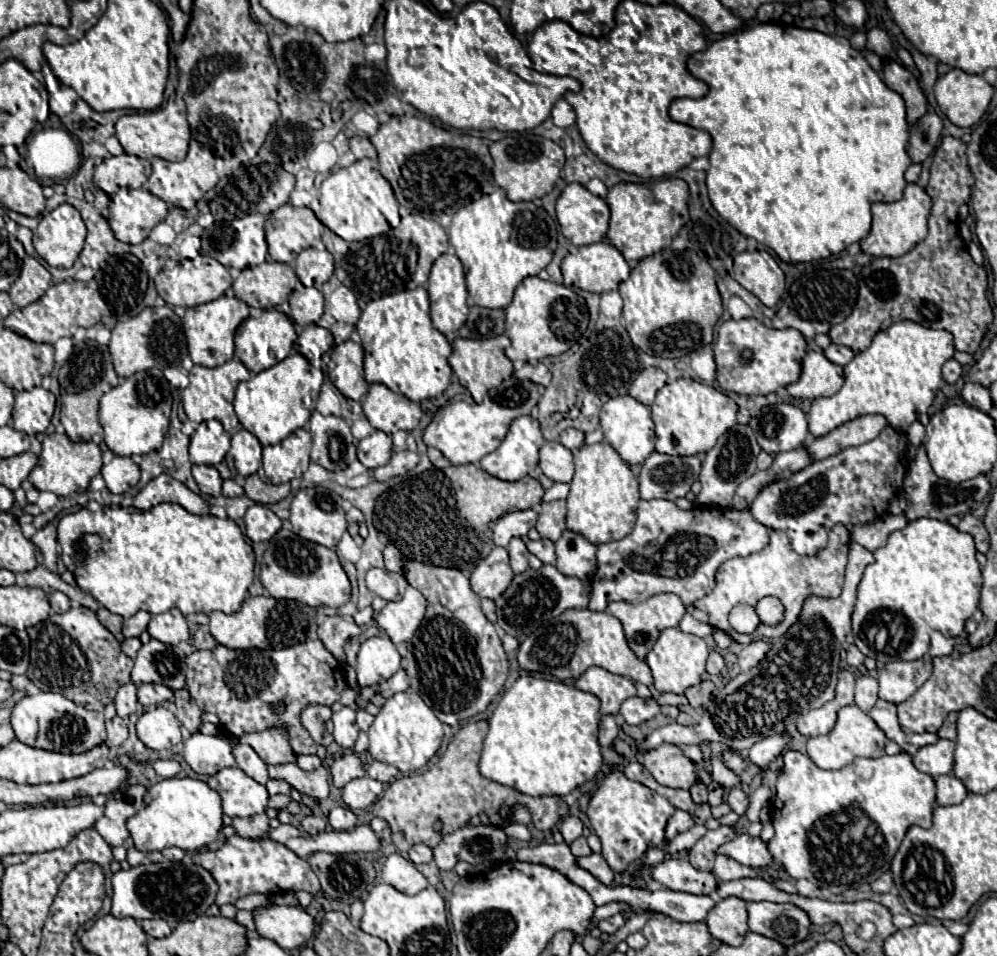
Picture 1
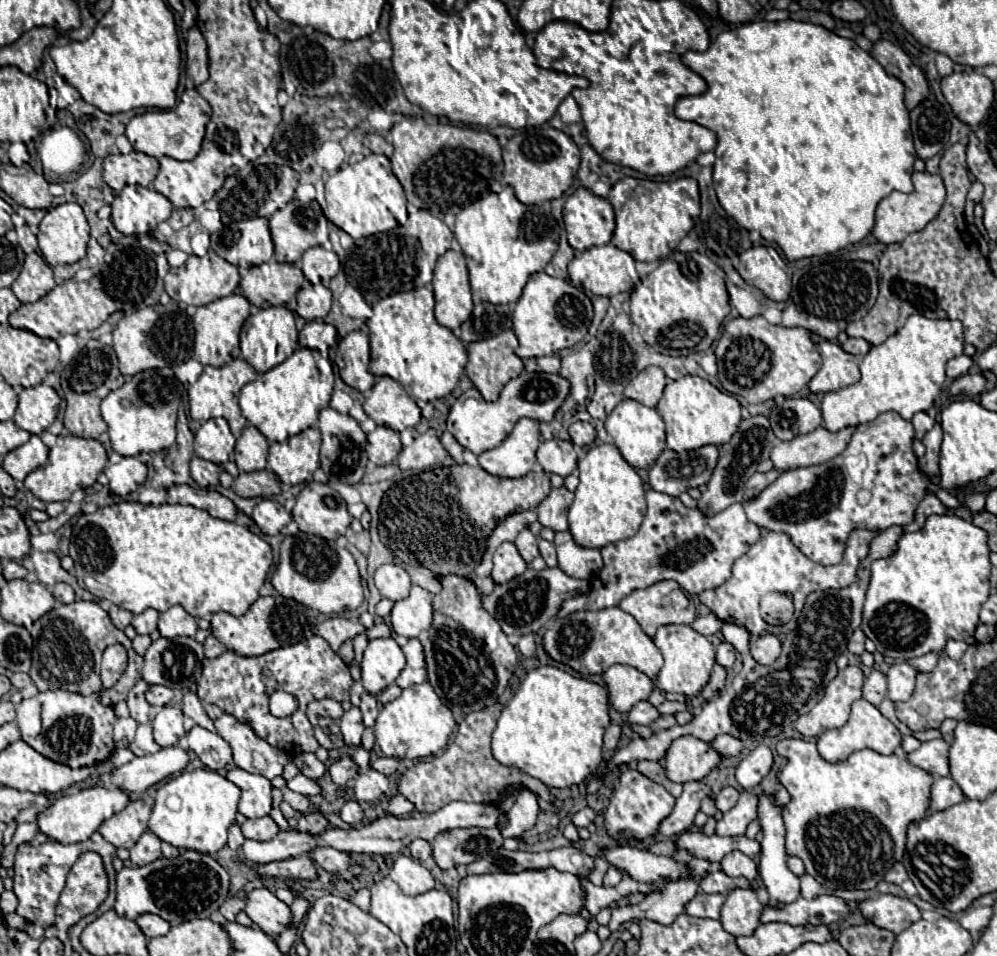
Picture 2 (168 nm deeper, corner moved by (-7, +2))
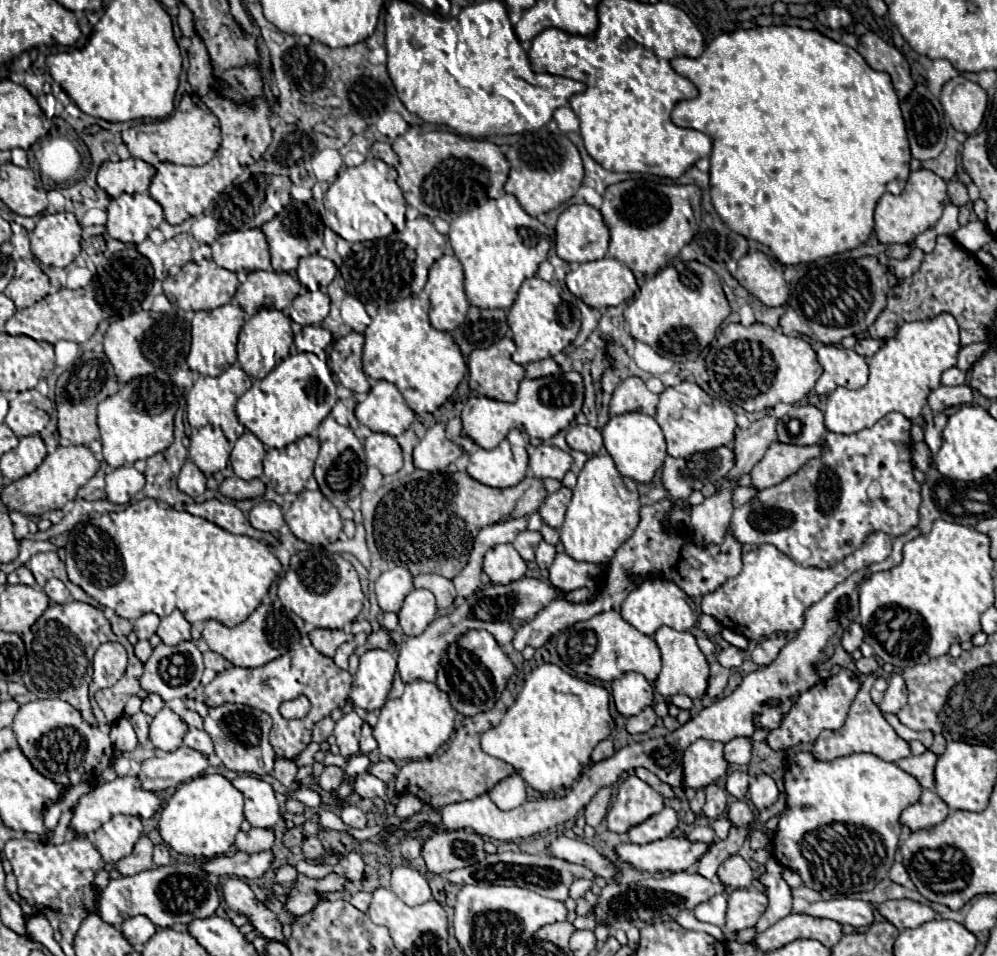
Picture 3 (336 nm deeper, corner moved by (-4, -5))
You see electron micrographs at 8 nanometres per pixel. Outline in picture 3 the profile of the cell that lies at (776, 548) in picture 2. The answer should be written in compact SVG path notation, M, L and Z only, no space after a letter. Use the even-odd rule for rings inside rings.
M872 532L864 544L844 558L836 568L804 568L792 562L786 554L776 550L772 544L760 544L742 556L742 572L728 578L716 592L702 598L702 612L714 616L724 628L746 636L748 640L762 640L776 632L794 634L804 624L804 610L822 600L836 584L844 582L852 572L868 568L874 562L882 562L892 550L892 538L884 532Z

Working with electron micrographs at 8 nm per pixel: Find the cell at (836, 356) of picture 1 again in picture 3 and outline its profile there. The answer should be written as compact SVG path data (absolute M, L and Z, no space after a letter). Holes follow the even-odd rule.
M858 340L858 344L854 346L854 350L860 354L860 356L864 356L864 358L870 358L878 348L882 346L882 340Z

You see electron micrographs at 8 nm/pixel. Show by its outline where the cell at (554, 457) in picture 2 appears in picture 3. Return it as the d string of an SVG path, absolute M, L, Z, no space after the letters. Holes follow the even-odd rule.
M536 446L530 454L530 468L536 478L562 480L572 468L572 456L556 446Z

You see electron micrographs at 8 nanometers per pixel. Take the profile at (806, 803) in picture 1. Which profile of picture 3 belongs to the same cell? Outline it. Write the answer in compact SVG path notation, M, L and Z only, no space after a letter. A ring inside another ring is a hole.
M796 752L784 768L784 788L788 812L780 818L774 834L774 856L778 862L800 874L802 882L812 890L826 890L832 896L852 896L872 890L894 864L898 838L904 832L900 814L916 804L922 786L896 764L884 762L874 754L850 754L832 762L822 762L810 752Z

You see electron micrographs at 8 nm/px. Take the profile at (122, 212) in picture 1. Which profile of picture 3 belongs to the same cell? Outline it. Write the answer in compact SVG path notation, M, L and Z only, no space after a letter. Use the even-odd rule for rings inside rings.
M122 194L110 200L106 228L108 234L120 242L140 244L162 220L162 206L148 194Z

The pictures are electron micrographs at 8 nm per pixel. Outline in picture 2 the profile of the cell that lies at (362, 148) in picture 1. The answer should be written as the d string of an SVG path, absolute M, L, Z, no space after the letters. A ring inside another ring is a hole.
M379 133L365 135L363 145L365 145L367 149L371 149L373 153L383 153L383 155L387 155L387 157L391 157L391 155L393 155L393 147L391 147L391 143L387 143Z

